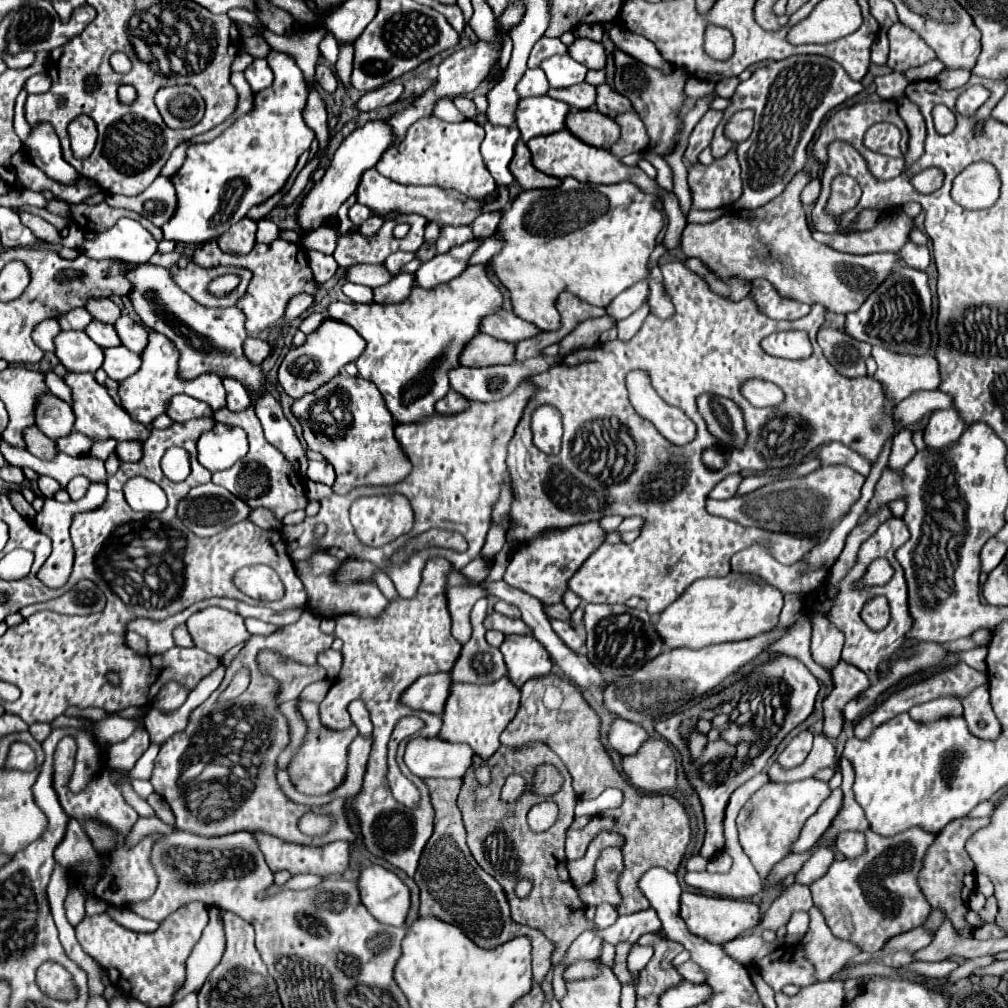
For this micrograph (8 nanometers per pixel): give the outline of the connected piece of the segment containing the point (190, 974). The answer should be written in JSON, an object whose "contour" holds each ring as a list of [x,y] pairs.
{"contour":[[[211,906],[211,922],[203,930],[201,940],[195,944],[195,948],[187,960],[187,982],[179,990],[179,994],[175,994],[175,1000],[181,1000],[185,994],[199,990],[203,986],[205,978],[211,974],[211,970],[219,964],[219,960],[223,956],[225,932],[217,920],[217,914],[219,914],[219,908]]]}

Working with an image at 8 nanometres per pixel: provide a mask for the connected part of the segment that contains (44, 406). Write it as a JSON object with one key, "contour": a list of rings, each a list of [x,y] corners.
{"contour":[[[41,394],[35,406],[35,424],[43,434],[47,434],[51,440],[61,438],[63,434],[69,434],[73,430],[73,410],[71,406],[53,396],[53,394]]]}

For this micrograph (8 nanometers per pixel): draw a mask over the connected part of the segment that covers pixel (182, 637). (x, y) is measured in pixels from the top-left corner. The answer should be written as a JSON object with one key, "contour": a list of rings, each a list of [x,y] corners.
{"contour":[[[181,624],[181,626],[177,626],[177,628],[173,630],[173,638],[175,638],[175,644],[177,644],[177,646],[183,646],[183,648],[193,646],[191,636],[189,636],[189,632],[187,632],[185,624]]]}

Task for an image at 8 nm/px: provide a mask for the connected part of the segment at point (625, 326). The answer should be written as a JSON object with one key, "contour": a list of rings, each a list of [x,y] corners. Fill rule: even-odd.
{"contour":[[[645,300],[643,306],[639,310],[635,310],[635,314],[631,314],[629,318],[625,318],[623,322],[617,324],[617,330],[619,330],[619,340],[629,340],[635,336],[635,332],[639,330],[639,326],[643,324],[643,320],[647,318],[649,314],[649,302]]]}

